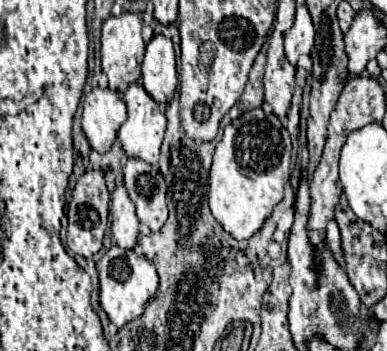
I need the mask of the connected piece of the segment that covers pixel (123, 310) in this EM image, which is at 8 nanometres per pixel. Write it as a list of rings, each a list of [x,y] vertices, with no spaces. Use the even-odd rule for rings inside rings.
[[[110,247],[96,263],[96,269],[100,277],[100,307],[106,311],[110,323],[120,329],[126,323],[138,319],[158,289],[158,273],[154,265],[146,257],[138,257],[134,251]]]

